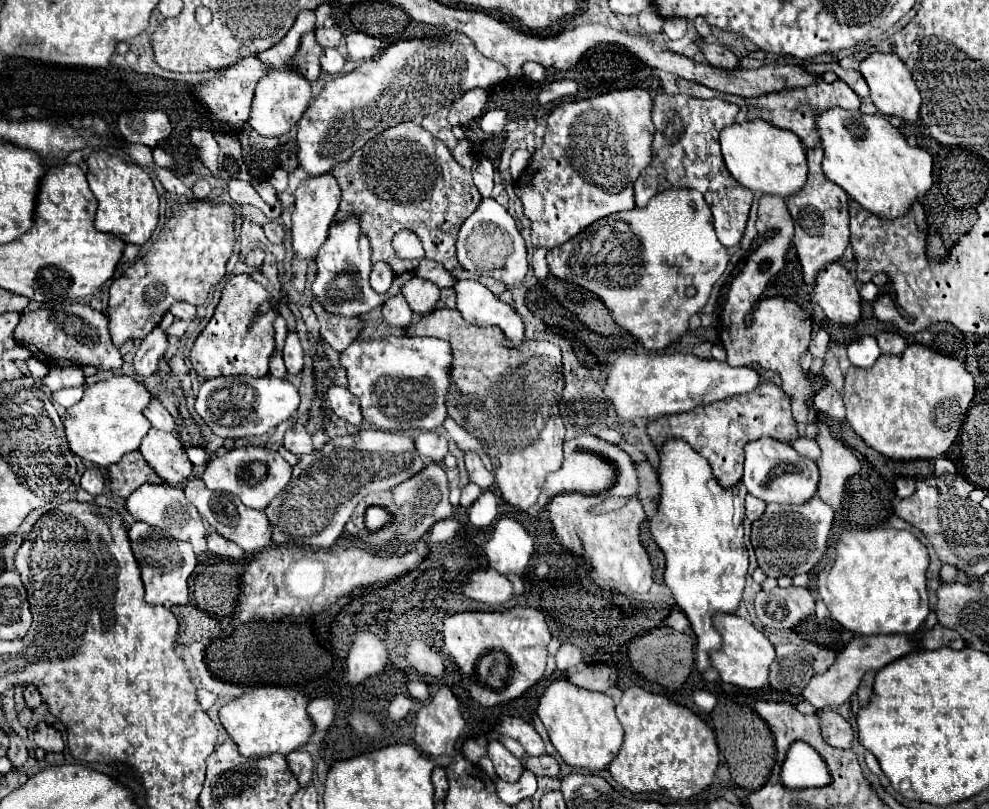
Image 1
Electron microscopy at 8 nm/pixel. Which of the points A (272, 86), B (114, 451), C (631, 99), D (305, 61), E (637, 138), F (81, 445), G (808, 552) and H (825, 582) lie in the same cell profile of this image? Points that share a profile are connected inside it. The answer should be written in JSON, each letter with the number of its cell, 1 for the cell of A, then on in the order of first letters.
{"A":1,"B":2,"C":3,"D":4,"E":3,"F":2,"G":5,"H":6}

